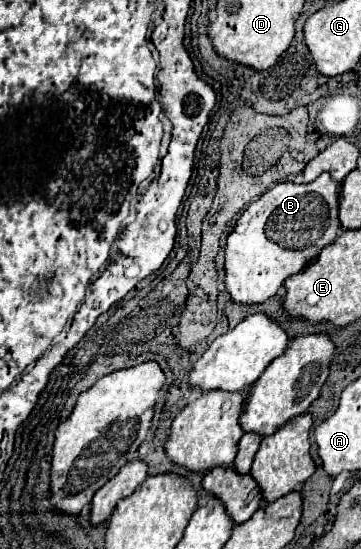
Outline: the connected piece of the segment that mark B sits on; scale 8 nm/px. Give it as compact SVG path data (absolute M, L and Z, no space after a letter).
M323 172L319 178L315 178L313 182L309 184L295 184L295 182L277 182L271 190L267 190L257 202L253 202L243 214L241 218L237 220L237 226L235 230L229 234L227 238L227 248L225 248L225 286L231 294L231 298L235 302L241 302L241 304L259 304L259 302L265 302L267 298L275 296L277 290L283 286L283 282L291 276L291 274L297 274L305 264L309 264L327 244L335 242L335 238L341 234L341 222L339 222L339 184L327 174Z

